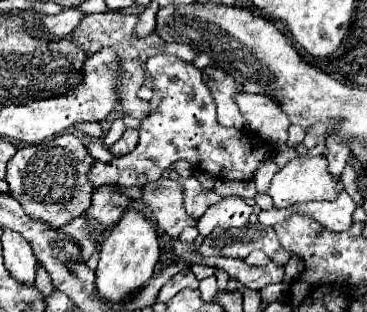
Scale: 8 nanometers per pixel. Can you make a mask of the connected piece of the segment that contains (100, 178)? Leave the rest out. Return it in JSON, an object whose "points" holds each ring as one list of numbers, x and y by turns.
{"points":[[154,55,154,57,150,57,150,61,146,61,146,73,148,73,148,77,152,77,152,87,160,89,164,93,164,99,160,101,158,109,142,121,140,141,132,153,118,157,110,163,100,163,100,161,94,163,94,169,90,171,90,181,94,181,94,189,100,185,106,185,106,183,114,183,122,189,124,195,128,195,130,199,138,199,142,185,146,185,148,181,156,181,162,175,162,171,168,169,178,159,186,159,190,165,212,173,216,179,230,179,230,181,248,183,248,181,252,181,258,165,274,155,274,147,268,141,260,139,258,135,248,133,248,137,246,137,244,131,234,129,234,127,222,127,216,121,216,103,214,103,210,87,206,85,202,71,198,67,178,61,178,57]]}

